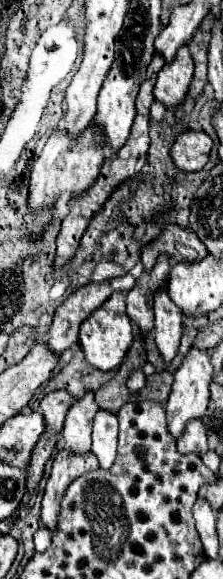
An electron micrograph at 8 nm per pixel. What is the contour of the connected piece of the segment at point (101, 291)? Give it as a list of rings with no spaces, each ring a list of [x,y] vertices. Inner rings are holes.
[[[120,276],[116,280],[108,280],[108,284],[86,284],[84,288],[72,292],[54,312],[46,346],[54,354],[60,354],[76,344],[82,320],[104,304],[112,292],[128,292],[134,284],[136,280],[132,276]]]

